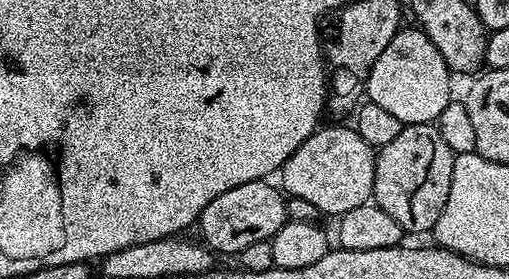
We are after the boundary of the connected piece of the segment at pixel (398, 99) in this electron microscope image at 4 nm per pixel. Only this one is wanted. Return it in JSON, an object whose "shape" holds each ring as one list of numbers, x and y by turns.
{"shape":[[401,29,390,41,390,45,382,49,382,57,378,57,378,61,374,61,374,65,368,70,366,99,367,102,388,110,393,117,398,117,398,121,402,124,436,123,442,109,446,109,446,105,453,102,452,79,454,79,453,72,448,70,446,61,440,60,438,49,432,47,430,37,426,37,419,29,413,31]]}

